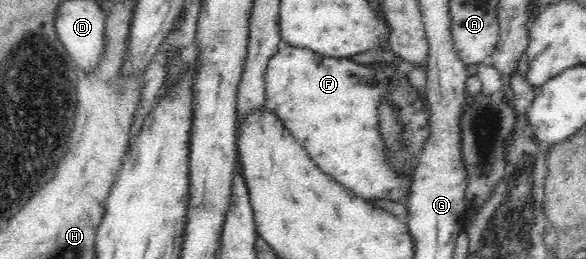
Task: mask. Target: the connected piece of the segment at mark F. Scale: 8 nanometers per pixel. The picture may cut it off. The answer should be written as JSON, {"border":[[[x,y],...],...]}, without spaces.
{"border":[[[285,41],[280,43],[277,52],[269,58],[265,72],[265,104],[275,116],[283,122],[285,129],[291,132],[295,141],[299,142],[303,149],[307,150],[315,165],[325,174],[345,185],[355,195],[369,199],[385,199],[403,202],[410,194],[410,186],[413,178],[396,176],[392,166],[386,164],[386,145],[380,138],[377,124],[377,106],[383,100],[383,94],[390,84],[388,100],[394,108],[394,113],[401,127],[403,127],[403,139],[409,149],[411,159],[418,158],[424,145],[430,136],[430,128],[427,122],[427,113],[423,111],[423,100],[417,96],[417,92],[407,80],[407,69],[400,69],[393,73],[389,67],[373,69],[369,65],[357,64],[348,58],[331,58],[317,54],[309,49],[288,45]]]}

